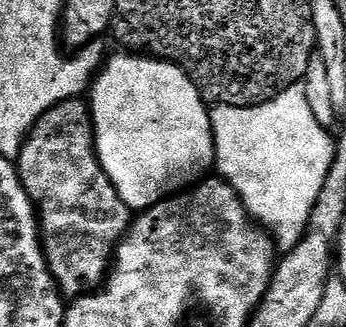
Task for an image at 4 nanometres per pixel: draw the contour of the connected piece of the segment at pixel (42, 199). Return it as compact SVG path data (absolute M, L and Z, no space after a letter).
M87 100L63 101L42 114L20 149L18 172L36 206L44 257L61 294L75 299L101 288L113 264L116 246L124 240L134 213L122 203L100 165Z

